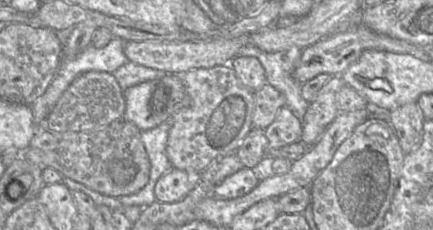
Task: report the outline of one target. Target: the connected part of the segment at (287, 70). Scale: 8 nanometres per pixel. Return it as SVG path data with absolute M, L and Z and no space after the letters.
M247 44L236 56L256 57L265 70L266 82L281 92L288 107L302 121L309 103L301 95L301 85L293 76L299 65L301 52L296 46L280 52L265 52L258 47Z

